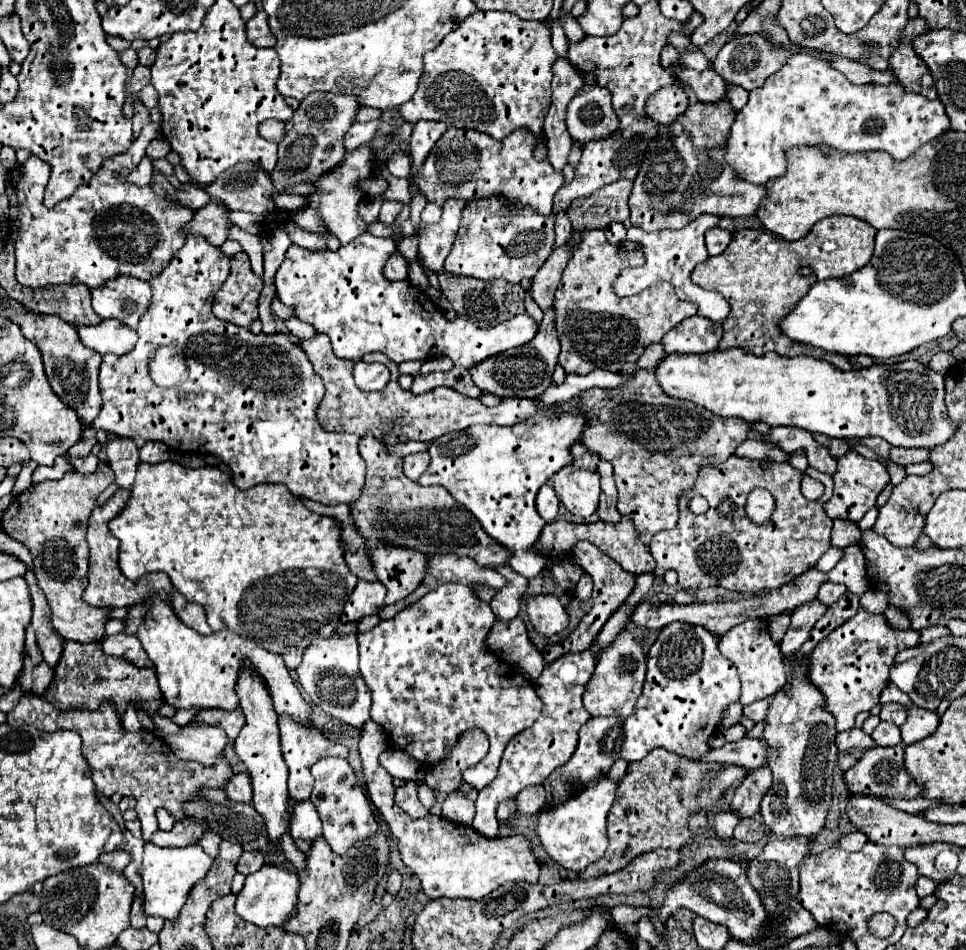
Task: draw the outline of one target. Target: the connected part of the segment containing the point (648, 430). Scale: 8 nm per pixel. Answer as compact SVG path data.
M645 369L629 373L627 383L621 387L591 387L575 395L569 403L555 403L545 411L555 415L581 411L587 415L581 443L613 465L619 491L617 509L621 515L633 519L641 535L655 535L657 531L675 527L679 497L693 487L699 469L723 463L751 433L751 423L743 419L717 417L691 401L669 397L655 383L651 371Z

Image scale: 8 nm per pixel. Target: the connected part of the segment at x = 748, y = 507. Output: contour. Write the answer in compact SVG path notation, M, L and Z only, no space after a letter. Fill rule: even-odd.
M753 489L747 497L747 503L745 503L745 511L747 511L747 517L755 523L755 525L763 525L771 519L773 511L775 511L775 501L773 497L769 495L769 491L765 489Z

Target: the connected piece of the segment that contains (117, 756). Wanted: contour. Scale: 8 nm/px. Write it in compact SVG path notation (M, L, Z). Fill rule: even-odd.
M25 693L21 701L15 705L15 709L7 713L7 723L11 727L33 725L35 729L45 733L55 733L61 729L77 731L83 739L83 757L87 759L97 791L107 797L119 793L133 795L137 799L145 843L151 841L151 835L159 829L155 819L155 811L159 807L167 809L177 817L177 821L181 821L185 819L183 803L189 797L195 797L201 787L223 789L225 781L233 775L231 765L227 763L225 757L223 763L219 763L219 767L203 767L199 763L175 759L167 743L159 739L155 733L147 731L125 733L119 717L115 715L115 711L111 711L111 707L101 707L99 711L59 711L51 707L51 703L47 703L45 699L33 693Z

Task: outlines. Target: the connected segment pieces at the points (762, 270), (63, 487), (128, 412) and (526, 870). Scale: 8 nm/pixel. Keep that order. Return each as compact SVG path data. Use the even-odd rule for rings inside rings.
M845 215L823 219L815 227L815 231L799 241L781 239L767 229L741 229L733 233L733 241L721 255L709 257L705 263L699 263L693 269L691 281L703 289L719 291L731 305L731 313L723 321L723 339L719 343L719 349L739 347L753 355L775 351L783 357L813 355L815 359L823 359L841 371L853 371L873 365L873 359L867 355L851 357L827 353L805 343L797 343L783 335L779 319L785 319L785 315L795 309L795 305L807 295L815 281L845 277L861 269L871 259L873 247L875 229L857 217Z
M101 461L89 475L67 471L63 479L43 481L23 491L1 517L1 527L15 541L29 547L33 555L33 571L51 607L51 623L63 639L93 643L103 639L107 611L95 611L81 595L87 587L87 521L95 507L95 499L113 483L113 471L107 461Z
M189 235L185 245L171 257L169 265L149 281L151 285L151 301L149 301L149 307L147 311L141 315L139 319L139 325L137 325L137 333L139 333L139 339L137 339L137 345L125 353L125 355L105 355L103 357L103 363L101 363L101 373L99 373L99 389L101 389L101 397L103 397L103 403L101 403L101 409L99 409L99 415L95 417L93 425L97 429L105 429L109 433L115 433L117 437L127 437L131 441L135 441L137 447L143 447L145 441L161 441L165 443L169 449L177 451L177 453L197 453L197 455L215 455L215 457L221 457L221 461L225 465L231 467L233 471L233 485L237 489L249 489L253 485L259 485L259 483L283 483L287 485L287 489L297 495L297 497L307 497L307 499L313 499L313 501L319 501L323 505L339 505L339 503L355 503L361 495L361 489L365 485L365 461L357 449L357 443L359 443L359 435L351 435L351 433L331 433L331 431L325 431L317 419L317 409L319 409L319 403L323 401L325 397L325 385L323 385L323 379L315 373L311 361L307 359L305 351L293 343L289 339L289 335L285 333L273 333L273 335L267 335L267 333L253 333L251 329L247 327L237 327L233 323L227 323L227 321L221 321L213 315L211 311L211 303L213 303L213 295L217 291L217 287L223 285L223 281L227 279L229 275L229 259L223 257L223 253L219 251L219 247L211 247L203 237L199 235ZM165 343L175 343L177 347L183 349L185 353L185 363L187 363L187 373L183 375L183 381L177 383L175 387L169 387L169 389L163 389L163 387L157 387L151 377L149 377L149 371L147 371L147 363L149 363L149 357L153 355L153 351Z
M371 719L365 723L359 753L363 761L363 771L367 777L367 789L373 805L379 809L387 825L391 827L393 837L397 839L397 847L401 853L401 861L421 879L421 887L429 899L437 897L467 897L467 899L481 899L495 891L499 885L509 881L529 881L537 883L539 865L533 853L531 841L521 835L513 837L495 837L487 839L479 835L475 829L459 827L449 819L439 815L425 815L421 819L411 819L405 811L401 811L395 801L395 787L391 783L391 775L379 765L379 755L387 749L387 735L379 723Z

